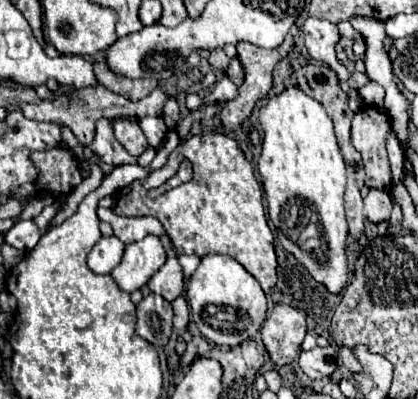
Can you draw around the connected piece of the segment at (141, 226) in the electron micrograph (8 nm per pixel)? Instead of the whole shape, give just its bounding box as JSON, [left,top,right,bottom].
[97,207,164,244]

